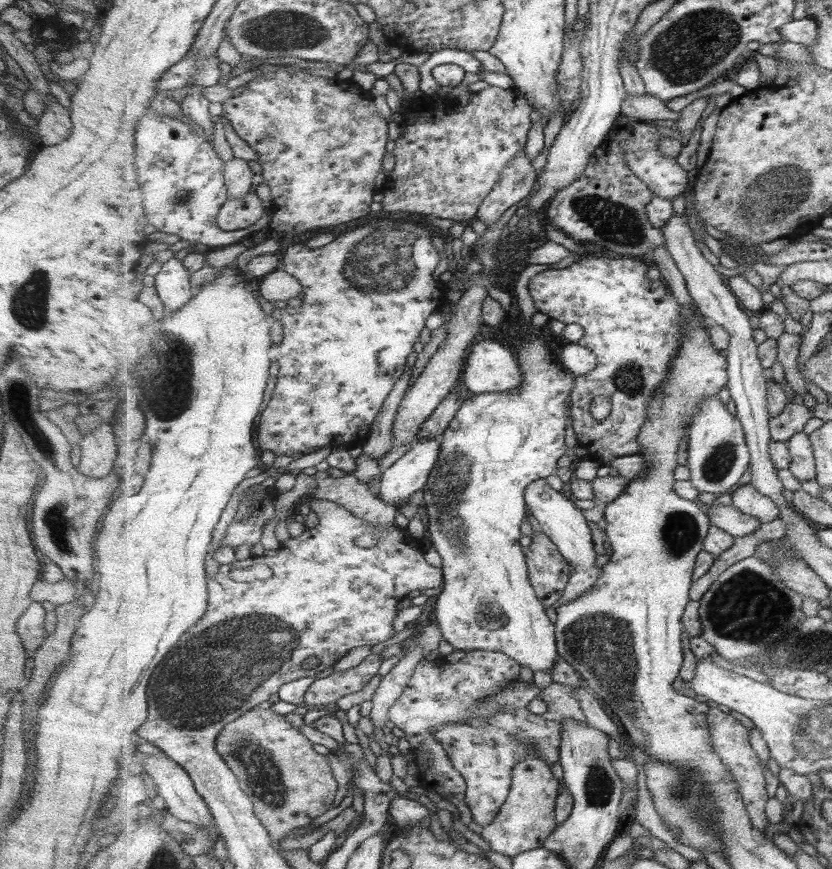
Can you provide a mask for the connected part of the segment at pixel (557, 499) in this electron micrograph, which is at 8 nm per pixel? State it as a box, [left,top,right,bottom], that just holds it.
[525,480,602,606]

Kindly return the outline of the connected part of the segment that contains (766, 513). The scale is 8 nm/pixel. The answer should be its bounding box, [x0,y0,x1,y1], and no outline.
[732,483,781,524]

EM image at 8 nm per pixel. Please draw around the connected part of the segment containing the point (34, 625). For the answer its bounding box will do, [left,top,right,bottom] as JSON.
[16,602,46,657]

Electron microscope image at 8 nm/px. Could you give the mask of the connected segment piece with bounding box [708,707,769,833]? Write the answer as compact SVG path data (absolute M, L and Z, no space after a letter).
M720 707L710 709L708 713L708 725L712 734L712 747L723 760L723 764L727 768L731 768L732 775L739 785L739 792L743 794L743 800L746 802L748 813L752 818L752 822L759 830L766 833L767 828L767 812L765 812L765 804L769 800L769 792L767 792L767 782L765 782L765 770L761 766L761 760L757 756L757 752L753 750L751 742L749 742L749 728L743 726L739 720L731 716L726 709Z

